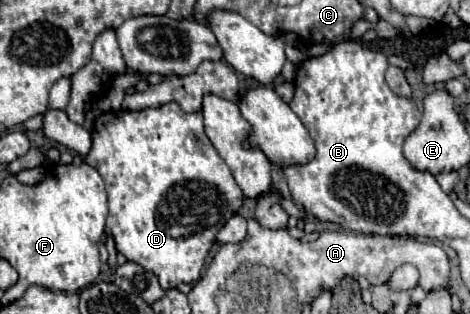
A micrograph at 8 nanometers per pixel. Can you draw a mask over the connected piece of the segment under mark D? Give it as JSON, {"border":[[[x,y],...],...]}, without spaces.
{"border":[[[178,103],[142,111],[106,111],[94,119],[92,149],[86,155],[86,163],[96,167],[106,183],[110,203],[106,229],[112,233],[118,253],[152,271],[164,289],[180,283],[196,283],[214,247],[216,233],[244,201],[244,193],[236,185],[228,165],[204,135],[202,111],[184,113]]]}

